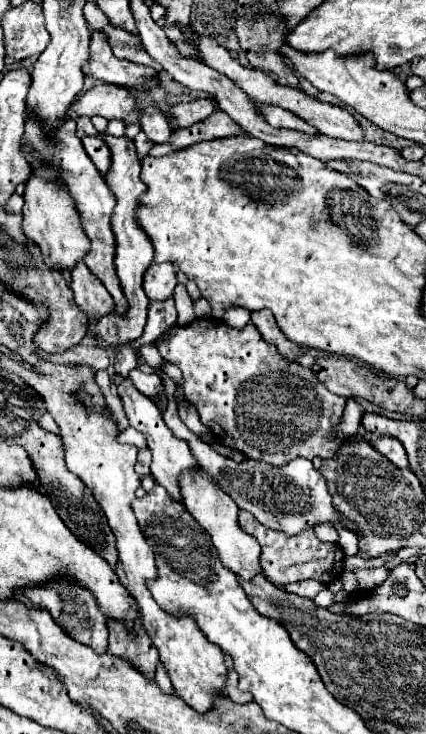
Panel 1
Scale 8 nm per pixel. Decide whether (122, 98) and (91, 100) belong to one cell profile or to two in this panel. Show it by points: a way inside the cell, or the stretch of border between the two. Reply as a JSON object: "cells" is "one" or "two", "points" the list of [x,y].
{"cells":"one","points":[[106,99]]}

